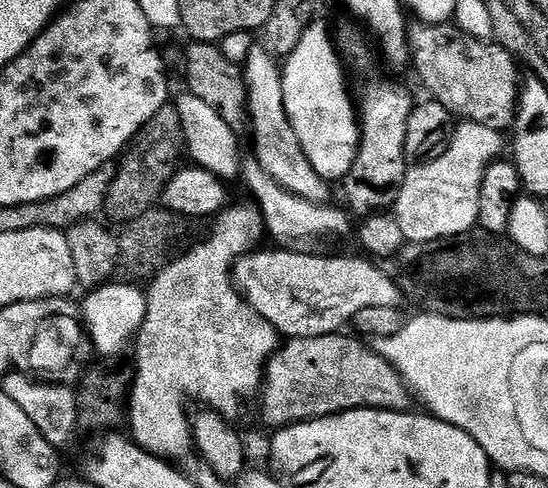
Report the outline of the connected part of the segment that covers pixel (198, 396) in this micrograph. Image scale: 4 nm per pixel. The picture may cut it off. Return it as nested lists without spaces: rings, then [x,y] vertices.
[[[256,205],[232,206],[217,215],[212,223],[213,235],[206,242],[197,242],[185,255],[174,257],[147,286],[147,312],[135,339],[137,375],[129,394],[127,430],[137,445],[158,458],[178,460],[184,454],[194,453],[191,418],[188,413],[185,415],[189,398],[225,418],[236,419],[241,405],[248,398],[256,399],[260,395],[265,367],[283,342],[277,329],[251,308],[233,284],[233,268],[237,261],[254,253],[262,245],[261,237],[266,237],[265,218]]]

